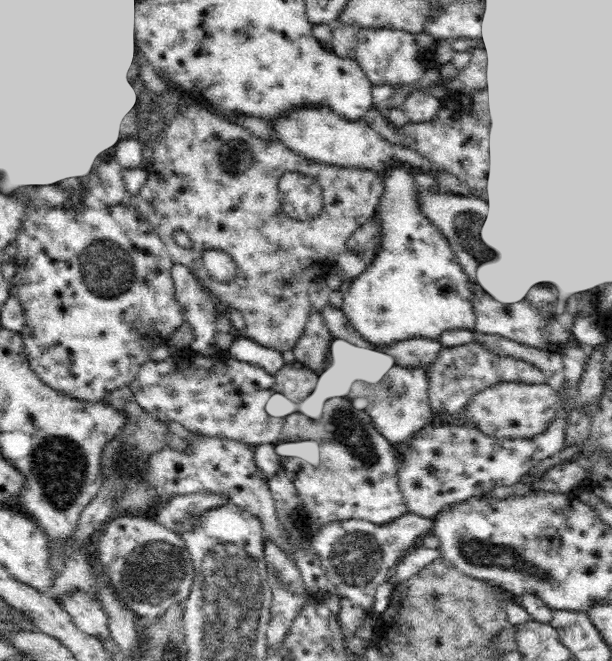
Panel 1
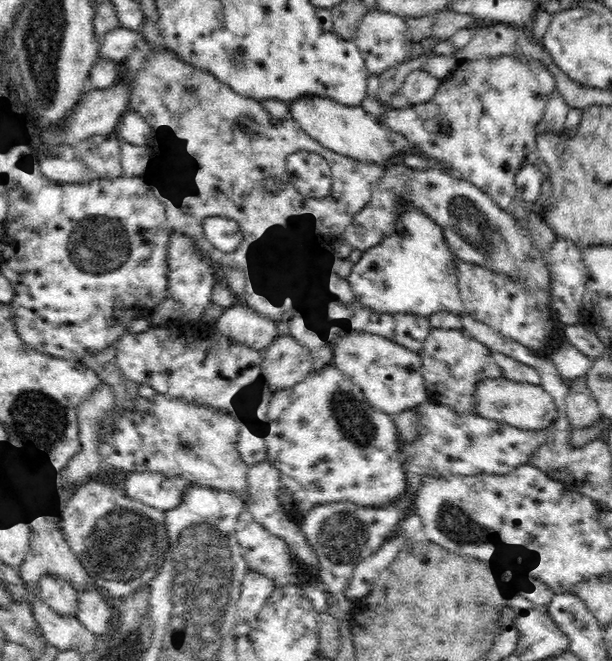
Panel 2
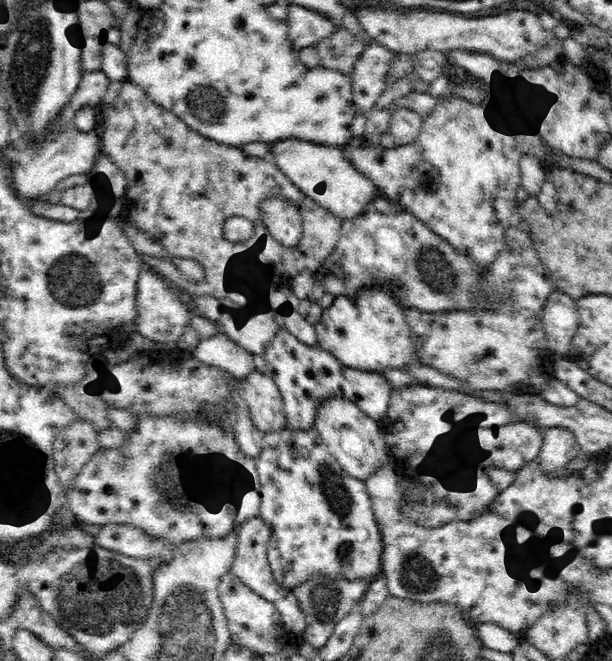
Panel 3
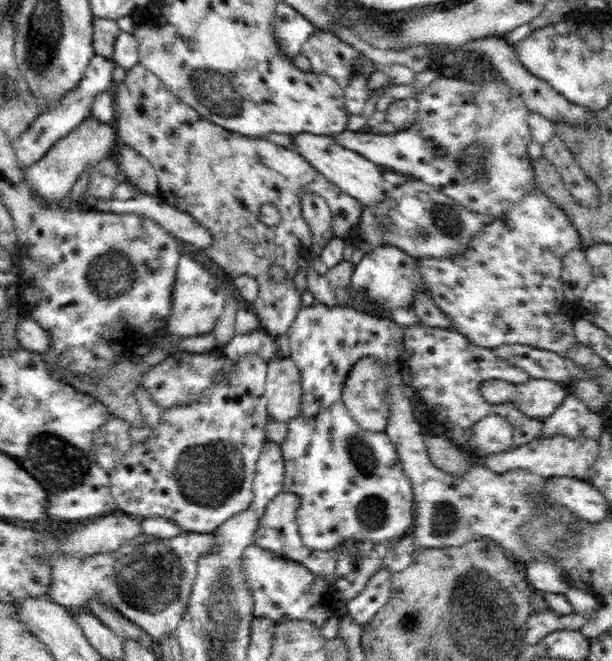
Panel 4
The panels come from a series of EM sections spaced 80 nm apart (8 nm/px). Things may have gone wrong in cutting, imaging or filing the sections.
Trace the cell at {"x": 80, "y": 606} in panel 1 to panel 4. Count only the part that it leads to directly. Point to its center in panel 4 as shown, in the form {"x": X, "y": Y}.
{"x": 110, "y": 645}

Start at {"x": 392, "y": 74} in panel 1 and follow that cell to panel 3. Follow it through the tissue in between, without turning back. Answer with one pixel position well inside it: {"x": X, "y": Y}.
{"x": 372, "y": 75}

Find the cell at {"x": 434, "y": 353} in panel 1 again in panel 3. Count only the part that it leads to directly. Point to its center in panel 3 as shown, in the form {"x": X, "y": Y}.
{"x": 299, "y": 373}

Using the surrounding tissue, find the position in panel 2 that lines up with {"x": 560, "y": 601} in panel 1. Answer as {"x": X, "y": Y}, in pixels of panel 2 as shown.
{"x": 554, "y": 586}

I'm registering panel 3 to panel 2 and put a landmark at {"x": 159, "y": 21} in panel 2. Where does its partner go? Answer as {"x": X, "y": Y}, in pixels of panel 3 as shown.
{"x": 133, "y": 65}

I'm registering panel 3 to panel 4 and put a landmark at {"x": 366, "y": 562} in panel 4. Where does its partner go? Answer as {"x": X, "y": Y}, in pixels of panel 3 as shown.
{"x": 336, "y": 607}

